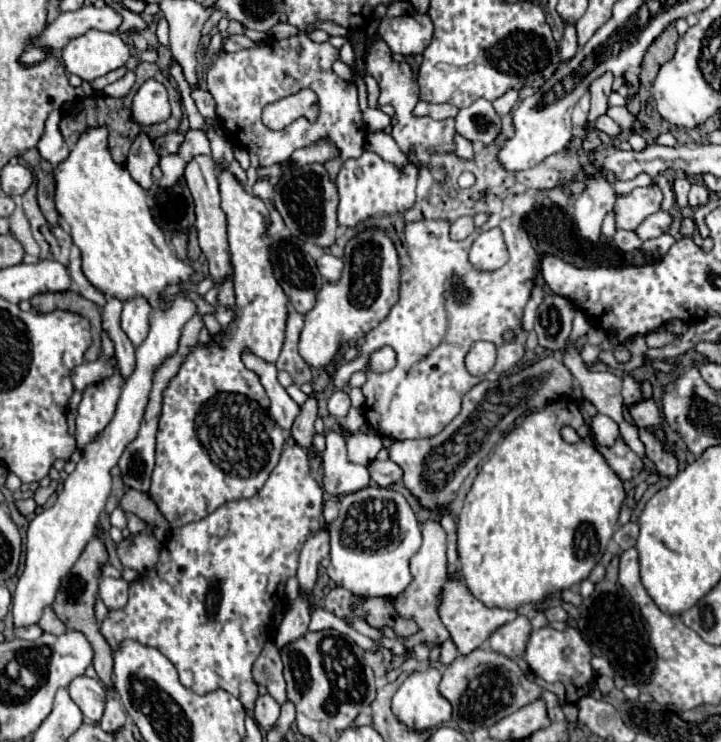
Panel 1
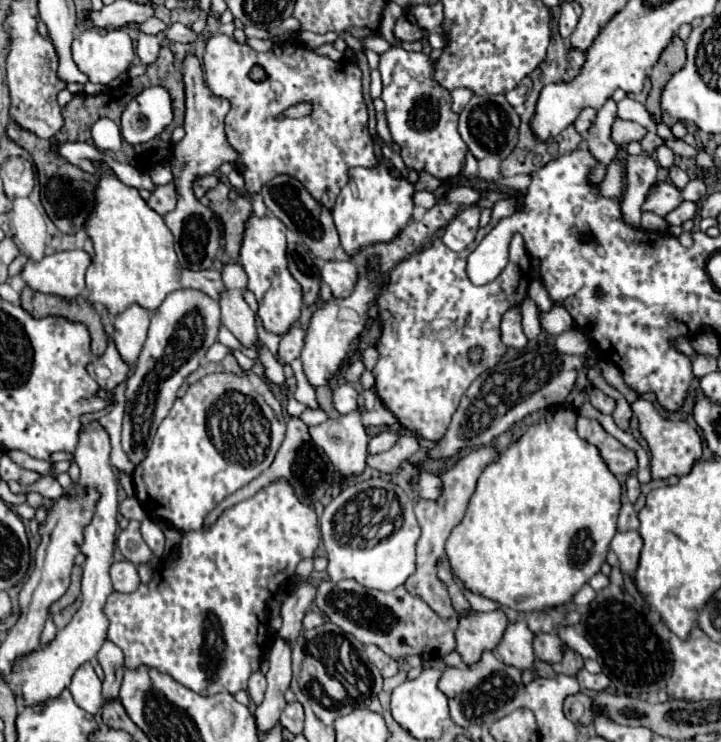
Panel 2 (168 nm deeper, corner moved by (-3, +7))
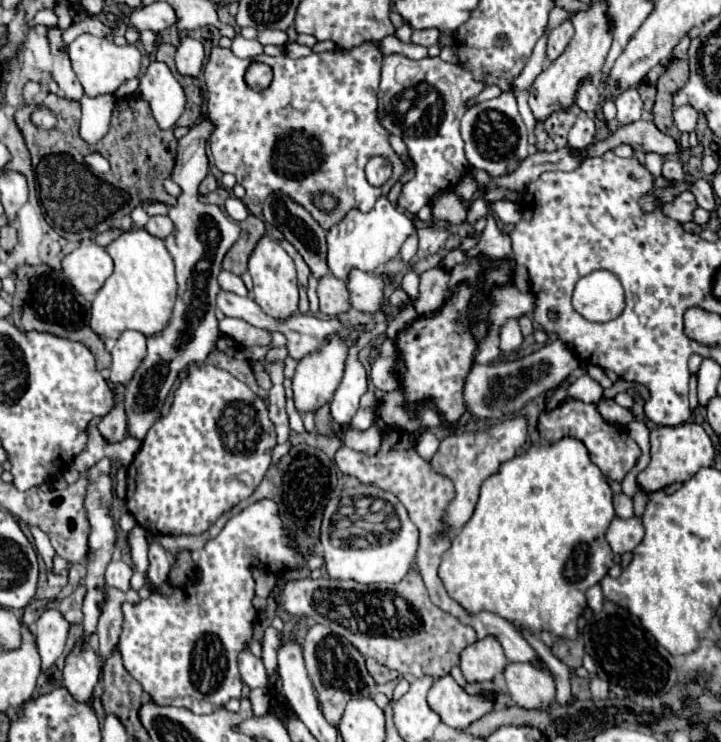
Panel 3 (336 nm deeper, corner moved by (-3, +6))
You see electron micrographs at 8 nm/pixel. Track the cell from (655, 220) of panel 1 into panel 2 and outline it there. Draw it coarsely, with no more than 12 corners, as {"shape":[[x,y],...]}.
{"shape":[[682,201],[664,219],[668,225],[682,225],[696,213],[696,203]]}

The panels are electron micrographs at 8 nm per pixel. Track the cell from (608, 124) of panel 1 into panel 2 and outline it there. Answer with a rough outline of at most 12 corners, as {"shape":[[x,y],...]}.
{"shape":[[616,117],[612,139],[616,145],[640,141],[646,129]]}

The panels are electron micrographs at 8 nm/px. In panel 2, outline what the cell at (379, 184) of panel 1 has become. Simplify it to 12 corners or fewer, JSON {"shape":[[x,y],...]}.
{"shape":[[384,157],[354,167],[332,209],[348,255],[392,241],[414,183]]}

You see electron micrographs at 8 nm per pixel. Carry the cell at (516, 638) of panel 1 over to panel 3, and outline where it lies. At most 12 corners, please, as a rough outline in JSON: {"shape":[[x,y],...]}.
{"shape":[[534,662],[504,670],[512,702],[544,710],[554,678]]}

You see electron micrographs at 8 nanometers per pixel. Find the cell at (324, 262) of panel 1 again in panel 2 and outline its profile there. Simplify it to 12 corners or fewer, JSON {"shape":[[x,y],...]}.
{"shape":[[348,259],[326,261],[322,279],[334,297],[348,297],[358,269]]}

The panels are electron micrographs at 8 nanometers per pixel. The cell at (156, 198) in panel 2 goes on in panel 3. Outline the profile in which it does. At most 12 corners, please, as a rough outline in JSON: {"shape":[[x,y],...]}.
{"shape":[[152,216],[148,234],[164,240],[172,232],[168,216]]}

